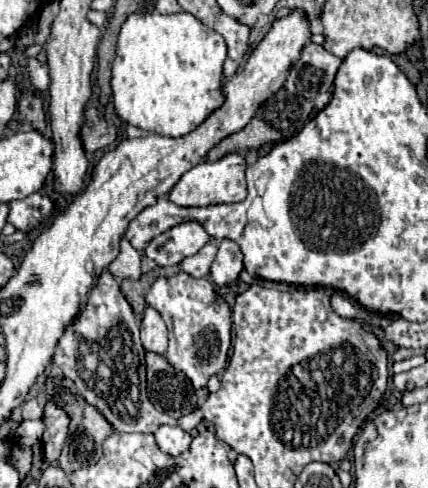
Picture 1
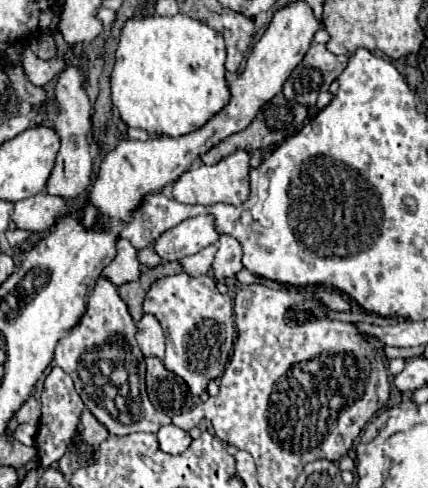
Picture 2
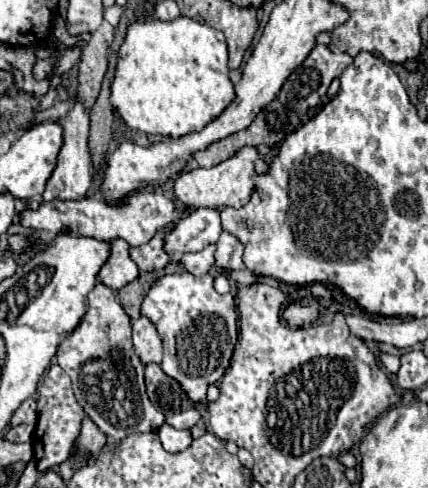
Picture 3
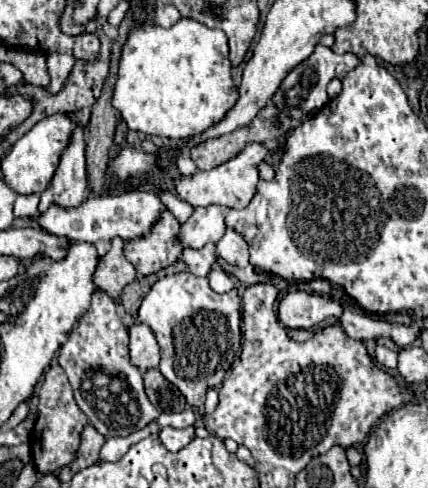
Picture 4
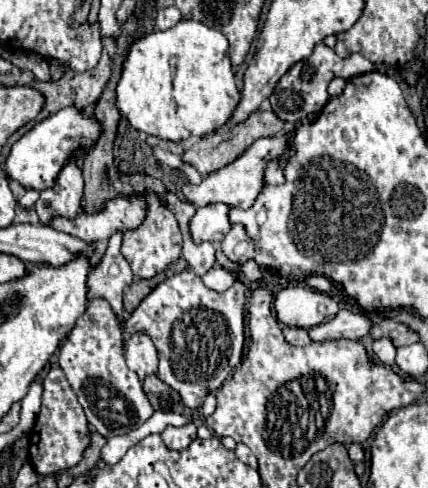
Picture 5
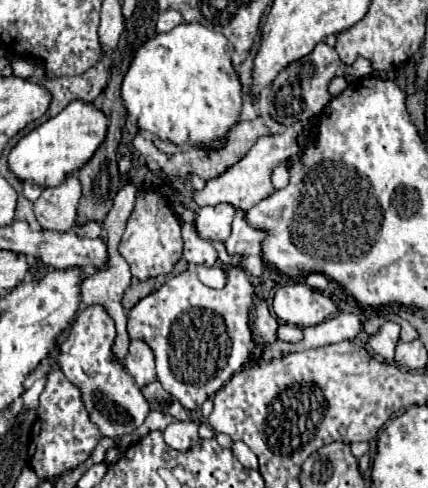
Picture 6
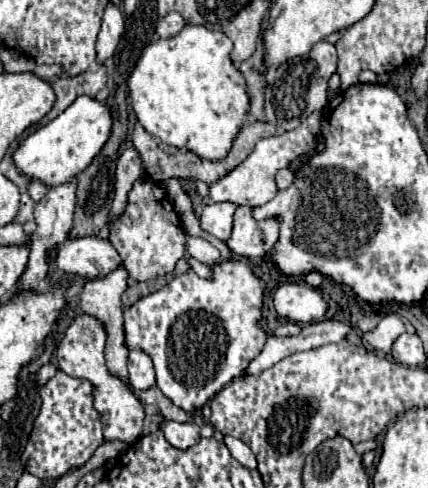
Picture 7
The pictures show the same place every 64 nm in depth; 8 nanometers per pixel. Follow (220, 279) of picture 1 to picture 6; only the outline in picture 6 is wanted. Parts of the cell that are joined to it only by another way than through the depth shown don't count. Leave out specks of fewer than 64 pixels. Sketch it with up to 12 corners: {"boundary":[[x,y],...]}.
{"boundary":[[236,212],[228,254],[260,256],[264,232],[250,228]]}

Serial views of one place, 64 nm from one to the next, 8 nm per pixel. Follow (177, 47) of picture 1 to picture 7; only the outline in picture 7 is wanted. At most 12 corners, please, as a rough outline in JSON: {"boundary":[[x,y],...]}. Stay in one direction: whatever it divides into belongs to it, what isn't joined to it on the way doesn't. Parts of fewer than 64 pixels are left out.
{"boundary":[[192,24],[126,80],[142,128],[224,158],[248,110],[228,36]]}

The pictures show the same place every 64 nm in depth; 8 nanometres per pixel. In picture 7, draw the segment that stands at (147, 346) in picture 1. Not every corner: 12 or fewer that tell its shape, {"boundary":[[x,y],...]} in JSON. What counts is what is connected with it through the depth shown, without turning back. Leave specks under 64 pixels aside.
{"boundary":[[130,350],[130,384],[142,392],[156,384],[152,358]]}

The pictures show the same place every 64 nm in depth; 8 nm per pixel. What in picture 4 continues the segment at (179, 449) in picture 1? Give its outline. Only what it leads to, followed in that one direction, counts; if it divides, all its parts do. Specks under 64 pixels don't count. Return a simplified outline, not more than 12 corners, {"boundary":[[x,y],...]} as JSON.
{"boundary":[[162,428],[160,440],[178,452],[194,438],[194,428]]}

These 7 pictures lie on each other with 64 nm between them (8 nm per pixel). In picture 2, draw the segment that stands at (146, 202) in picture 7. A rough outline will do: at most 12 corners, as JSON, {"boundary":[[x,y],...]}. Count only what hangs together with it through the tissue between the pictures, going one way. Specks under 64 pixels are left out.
{"boundary":[[152,246],[138,252],[138,260],[144,266],[160,264]]}

